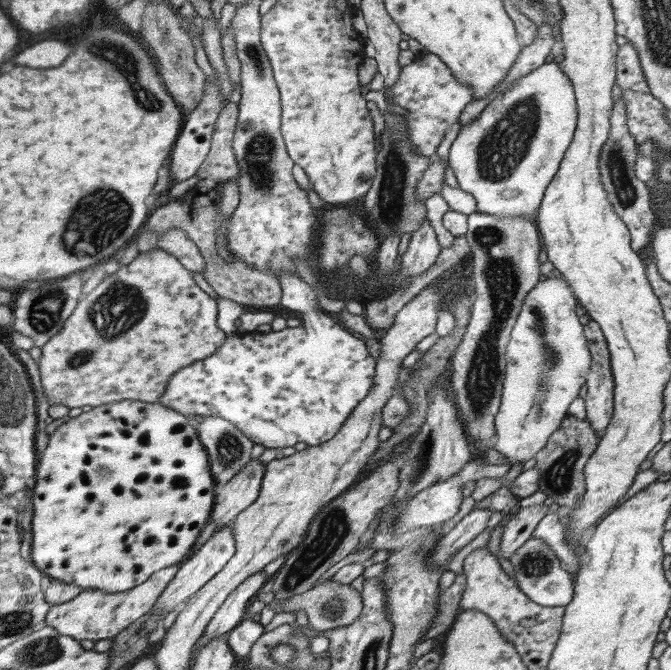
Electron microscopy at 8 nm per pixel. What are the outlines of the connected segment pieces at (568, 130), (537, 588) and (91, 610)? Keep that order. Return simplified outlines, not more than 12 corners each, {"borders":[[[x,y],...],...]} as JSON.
{"borders":[[[558,63],[511,82],[449,150],[476,211],[536,217],[577,128]],[[532,537],[509,560],[536,604],[565,607],[574,575]],[[179,565],[124,592],[82,590],[44,624],[77,641],[112,639],[151,610]]]}

